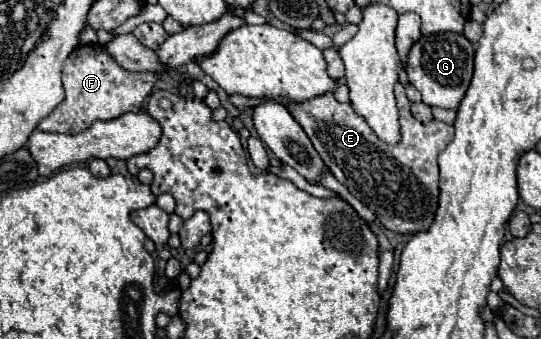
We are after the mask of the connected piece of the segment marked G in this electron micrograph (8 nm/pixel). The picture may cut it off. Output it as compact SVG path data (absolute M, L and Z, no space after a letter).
M426 34L422 36L408 54L406 74L410 84L422 94L422 102L428 106L456 110L474 72L474 46L462 34Z

